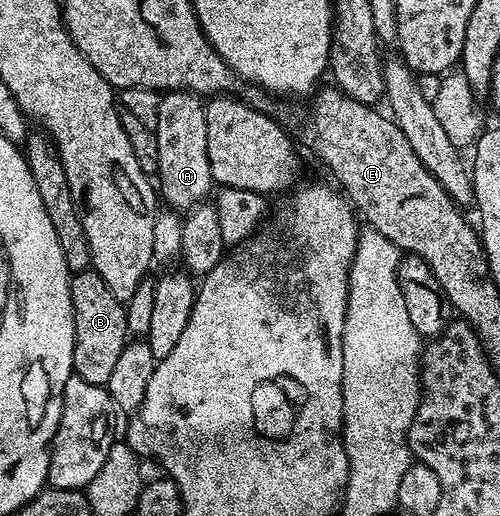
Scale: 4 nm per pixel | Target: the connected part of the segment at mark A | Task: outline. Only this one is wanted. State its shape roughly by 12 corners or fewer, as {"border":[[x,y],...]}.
{"border":[[161,94],[158,191],[188,213],[214,191],[205,100]]}

